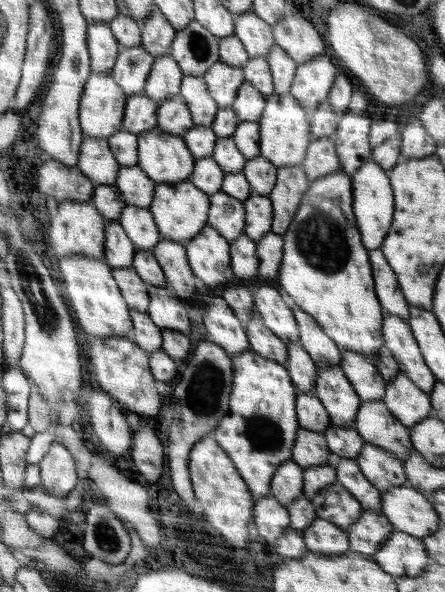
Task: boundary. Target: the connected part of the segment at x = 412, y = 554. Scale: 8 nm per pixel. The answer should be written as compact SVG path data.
M400 531L391 534L376 551L376 562L394 576L420 576L428 564L425 546L414 536Z

